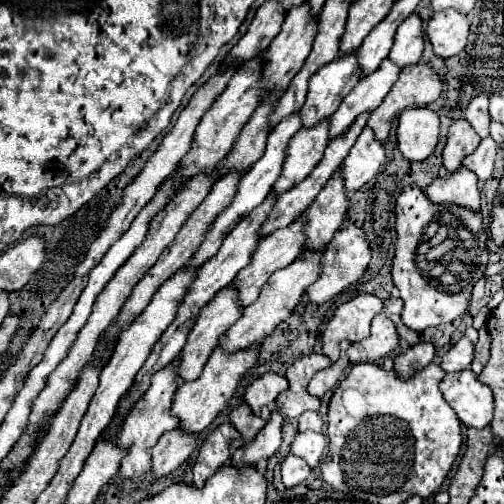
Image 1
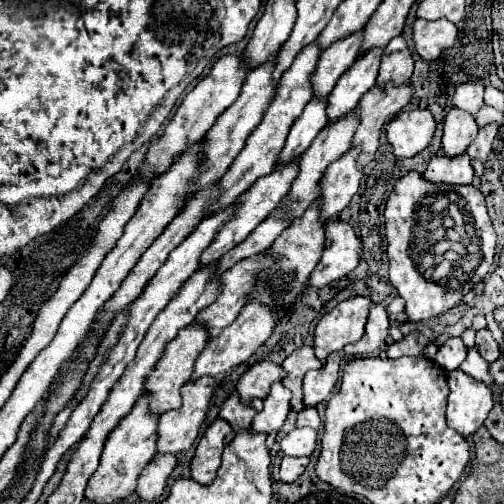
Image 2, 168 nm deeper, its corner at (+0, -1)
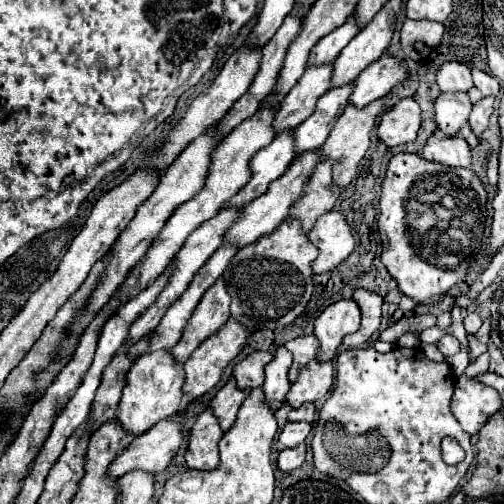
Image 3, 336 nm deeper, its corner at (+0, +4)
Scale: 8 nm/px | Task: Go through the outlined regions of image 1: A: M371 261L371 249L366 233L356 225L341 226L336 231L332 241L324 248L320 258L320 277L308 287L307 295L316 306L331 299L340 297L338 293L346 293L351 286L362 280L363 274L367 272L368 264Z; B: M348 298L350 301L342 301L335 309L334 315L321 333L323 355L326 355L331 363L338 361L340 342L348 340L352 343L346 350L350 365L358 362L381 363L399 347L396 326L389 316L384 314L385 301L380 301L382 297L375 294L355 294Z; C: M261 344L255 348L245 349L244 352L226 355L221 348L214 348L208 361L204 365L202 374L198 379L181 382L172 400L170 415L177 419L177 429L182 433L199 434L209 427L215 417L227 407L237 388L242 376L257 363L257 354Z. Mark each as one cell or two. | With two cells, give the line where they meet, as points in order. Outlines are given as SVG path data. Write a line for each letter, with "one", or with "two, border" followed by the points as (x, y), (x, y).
A: one
B: two, border (383, 313), (377, 314), (371, 320), (370, 332), (365, 338), (352, 343)
C: one

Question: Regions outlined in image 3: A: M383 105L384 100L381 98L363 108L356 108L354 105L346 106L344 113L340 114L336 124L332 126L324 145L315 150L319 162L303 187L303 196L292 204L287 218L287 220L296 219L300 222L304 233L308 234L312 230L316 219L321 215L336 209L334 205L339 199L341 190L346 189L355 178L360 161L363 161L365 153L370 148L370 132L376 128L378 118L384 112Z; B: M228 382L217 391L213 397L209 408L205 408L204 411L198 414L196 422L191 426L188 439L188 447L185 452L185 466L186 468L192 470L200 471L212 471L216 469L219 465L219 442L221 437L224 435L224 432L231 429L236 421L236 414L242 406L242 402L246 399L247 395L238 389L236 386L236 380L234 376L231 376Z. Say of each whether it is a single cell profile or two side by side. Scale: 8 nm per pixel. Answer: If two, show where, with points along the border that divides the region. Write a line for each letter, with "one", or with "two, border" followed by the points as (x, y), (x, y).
A: two, border (319, 162), (327, 159), (333, 163), (331, 166), (331, 181), (340, 190)
B: two, border (210, 407), (217, 420), (223, 432)

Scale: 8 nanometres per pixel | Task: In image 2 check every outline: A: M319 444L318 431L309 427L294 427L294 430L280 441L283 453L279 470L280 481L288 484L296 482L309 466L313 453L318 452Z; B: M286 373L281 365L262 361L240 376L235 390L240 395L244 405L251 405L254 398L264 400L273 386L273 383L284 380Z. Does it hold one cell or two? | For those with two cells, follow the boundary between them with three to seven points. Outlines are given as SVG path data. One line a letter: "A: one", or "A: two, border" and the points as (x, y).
A: two, border (283, 455), (297, 456), (310, 457)
B: one

